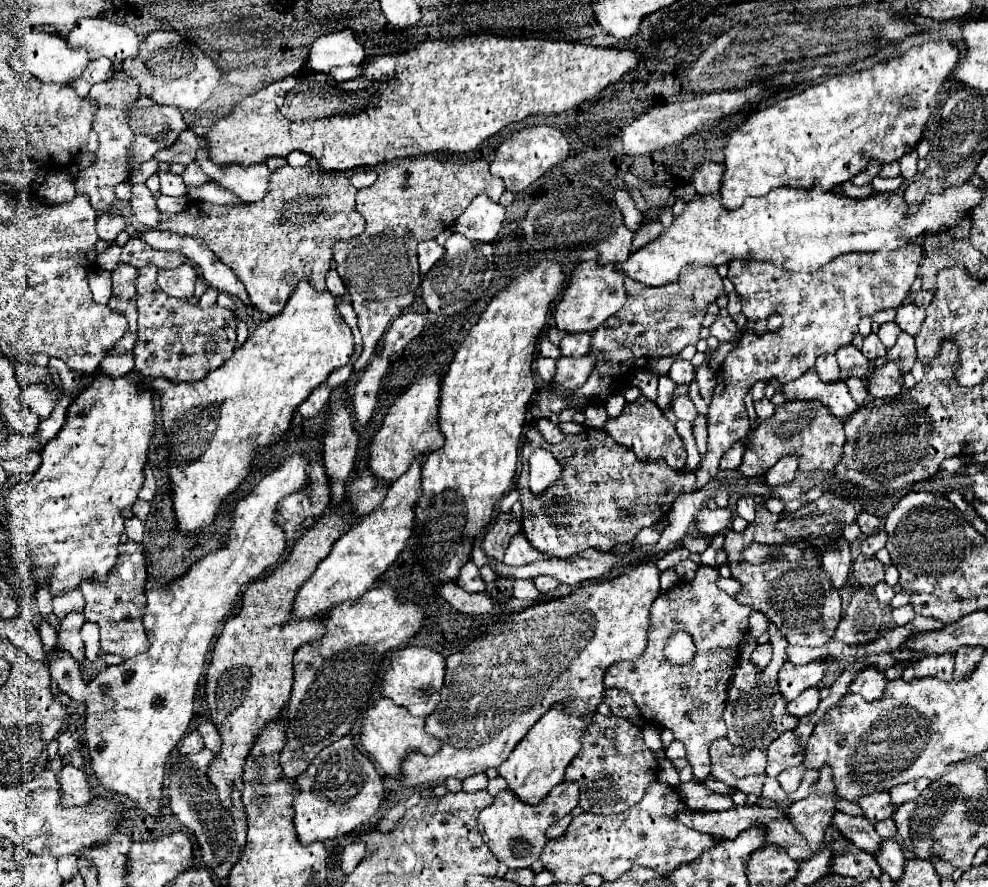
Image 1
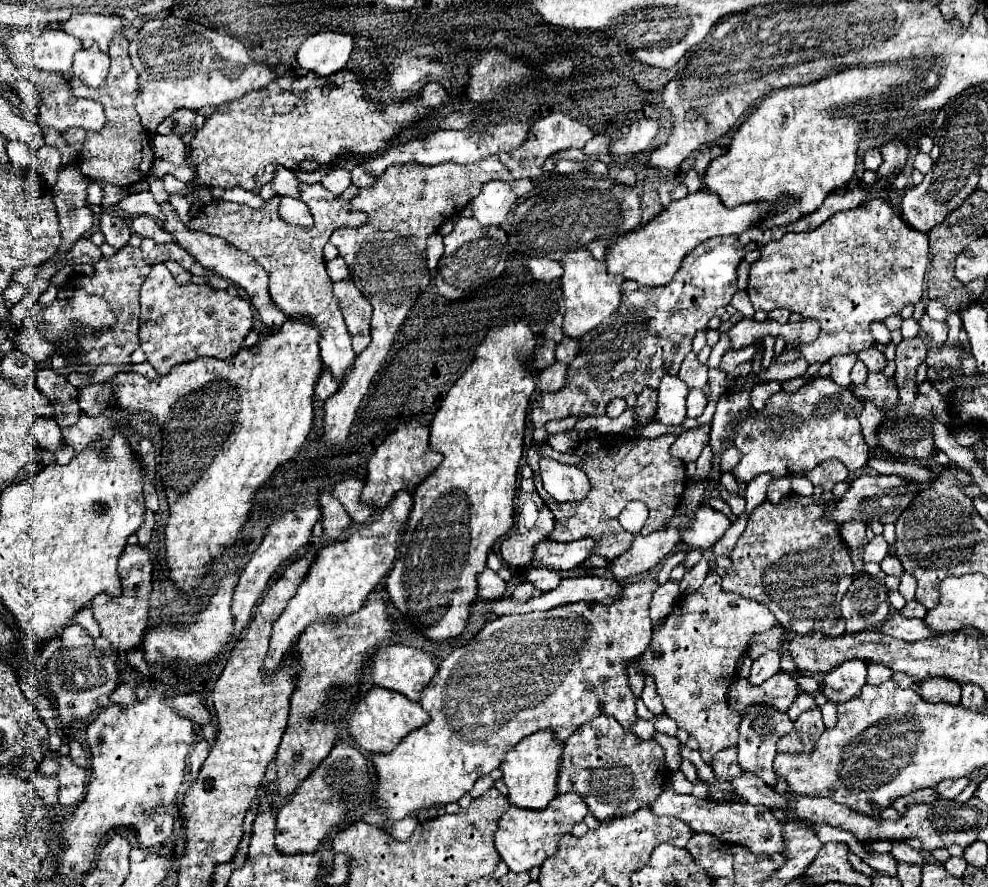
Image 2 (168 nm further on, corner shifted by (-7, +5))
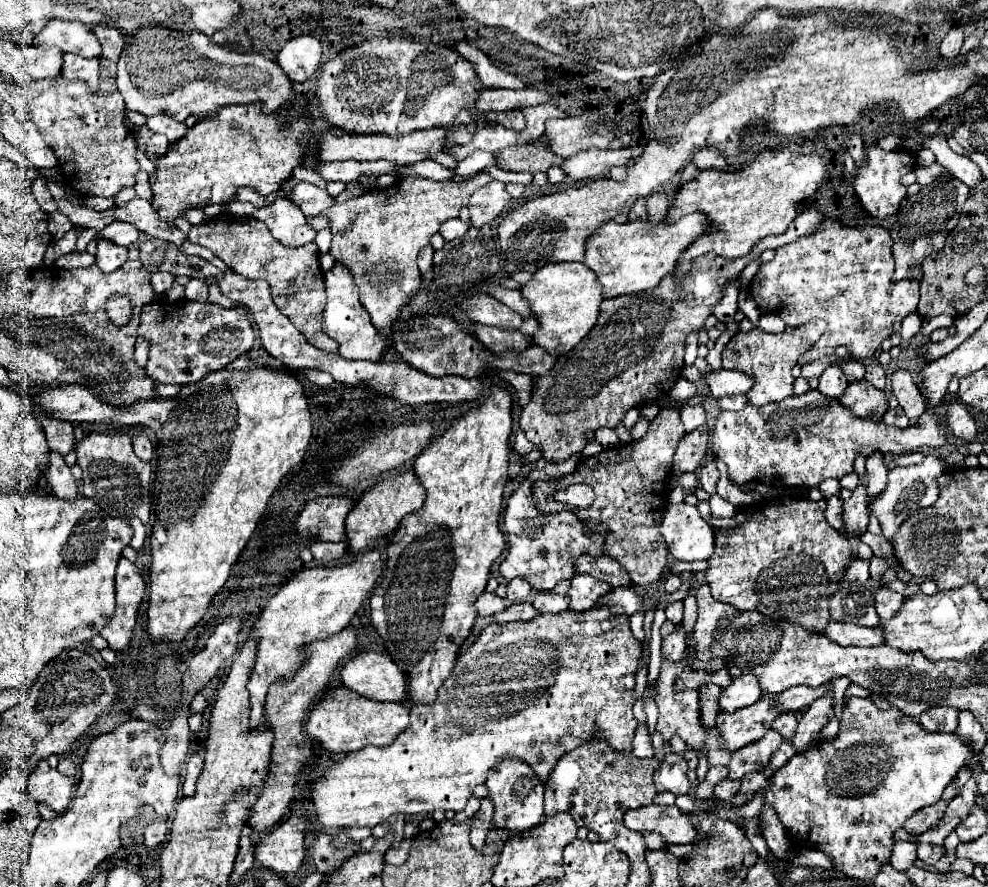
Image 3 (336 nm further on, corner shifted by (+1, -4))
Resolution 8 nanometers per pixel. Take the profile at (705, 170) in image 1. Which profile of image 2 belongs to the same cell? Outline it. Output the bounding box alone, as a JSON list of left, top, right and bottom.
[695,146,721,179]

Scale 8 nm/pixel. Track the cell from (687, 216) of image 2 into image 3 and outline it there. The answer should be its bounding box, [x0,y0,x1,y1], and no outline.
[583,213,709,299]

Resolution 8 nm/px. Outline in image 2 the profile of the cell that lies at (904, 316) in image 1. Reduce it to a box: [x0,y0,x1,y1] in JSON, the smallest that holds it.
[919,314,947,344]

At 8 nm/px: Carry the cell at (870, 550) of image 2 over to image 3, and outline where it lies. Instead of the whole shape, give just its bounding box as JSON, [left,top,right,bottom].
[841,559,869,587]

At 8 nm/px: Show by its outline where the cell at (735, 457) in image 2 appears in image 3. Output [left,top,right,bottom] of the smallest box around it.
[699,461,719,493]

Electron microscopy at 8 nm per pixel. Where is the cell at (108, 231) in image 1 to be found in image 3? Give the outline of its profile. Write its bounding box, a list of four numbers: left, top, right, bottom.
[95,239,127,273]

